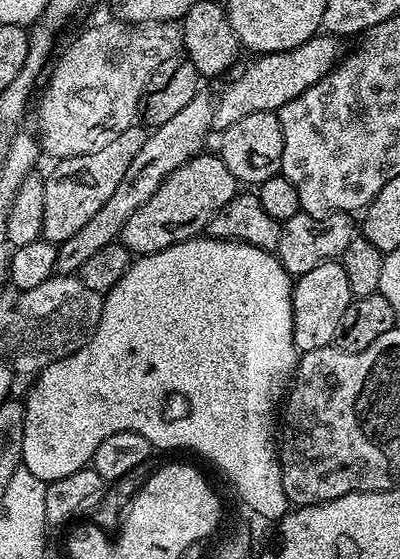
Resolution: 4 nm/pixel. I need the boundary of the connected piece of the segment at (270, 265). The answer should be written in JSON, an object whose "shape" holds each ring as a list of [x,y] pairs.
{"shape":[[[200,234],[192,236],[189,240],[182,240],[173,246],[169,246],[165,250],[157,250],[148,256],[140,256],[132,259],[130,266],[123,272],[121,279],[110,288],[103,296],[103,309],[99,315],[99,324],[95,331],[91,333],[89,339],[84,343],[82,348],[72,352],[70,356],[63,356],[59,360],[54,360],[49,366],[45,366],[42,372],[34,377],[35,385],[28,390],[25,395],[25,403],[23,409],[25,410],[25,430],[23,431],[23,463],[22,467],[29,470],[29,474],[37,474],[37,478],[41,478],[44,482],[50,482],[57,478],[65,478],[69,474],[77,474],[77,470],[88,467],[93,458],[93,454],[97,450],[97,446],[101,446],[101,442],[105,442],[105,438],[109,438],[109,434],[121,434],[122,432],[132,432],[133,434],[141,434],[141,438],[145,438],[151,443],[152,449],[159,450],[159,448],[188,448],[191,452],[196,452],[199,456],[204,456],[211,464],[216,464],[221,471],[227,475],[229,483],[235,487],[237,495],[243,499],[243,504],[247,508],[252,508],[257,515],[263,520],[272,520],[278,522],[287,515],[289,505],[287,502],[287,495],[285,494],[285,486],[283,485],[283,475],[281,474],[281,466],[279,465],[279,457],[276,449],[273,447],[273,441],[277,436],[277,412],[275,416],[275,407],[280,407],[281,401],[284,399],[285,393],[288,391],[289,385],[295,375],[295,366],[299,362],[300,351],[296,348],[293,342],[293,306],[291,305],[291,290],[293,287],[293,278],[284,270],[279,261],[278,255],[275,252],[266,252],[257,246],[249,246],[240,240],[218,240],[216,236],[208,236]]]}

